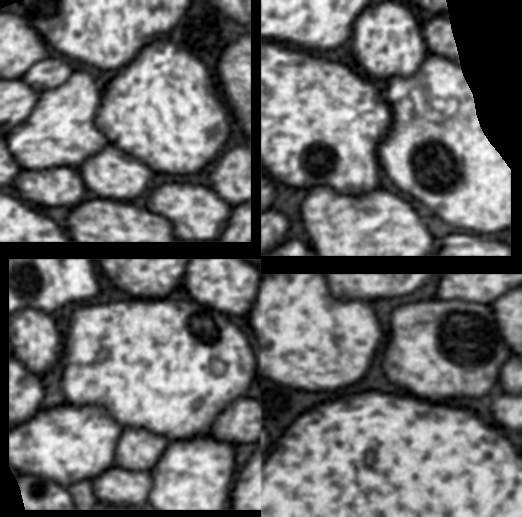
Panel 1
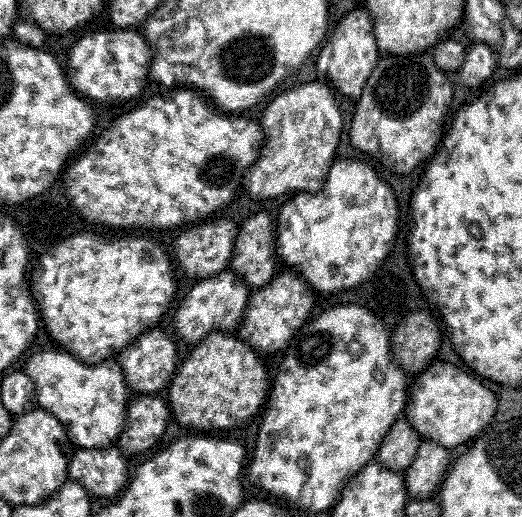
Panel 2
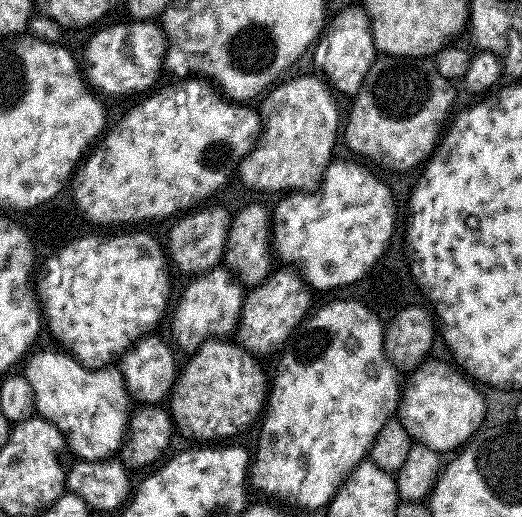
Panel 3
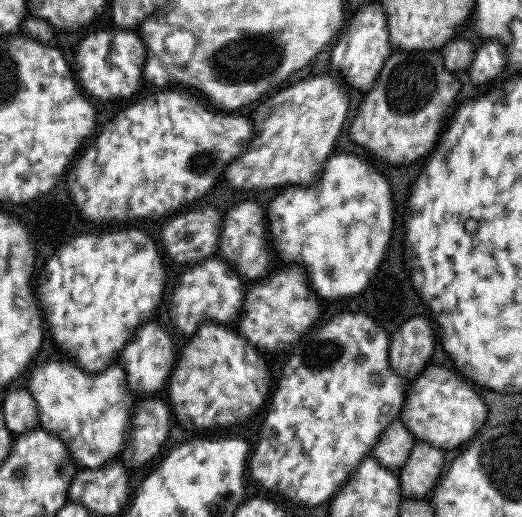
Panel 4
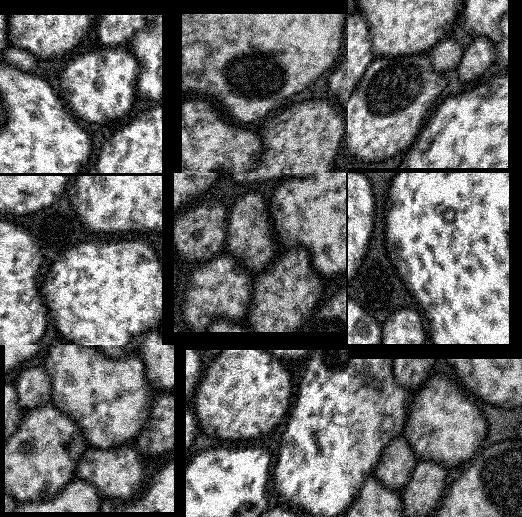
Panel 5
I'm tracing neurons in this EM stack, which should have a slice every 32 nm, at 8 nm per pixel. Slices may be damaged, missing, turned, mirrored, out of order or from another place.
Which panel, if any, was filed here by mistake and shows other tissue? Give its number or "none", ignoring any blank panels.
none

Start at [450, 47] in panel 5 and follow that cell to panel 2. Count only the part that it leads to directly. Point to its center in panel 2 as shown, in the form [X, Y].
[447, 56]

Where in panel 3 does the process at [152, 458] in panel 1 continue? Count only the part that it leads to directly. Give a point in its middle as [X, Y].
[392, 447]

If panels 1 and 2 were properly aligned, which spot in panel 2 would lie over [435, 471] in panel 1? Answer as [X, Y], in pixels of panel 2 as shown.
[501, 170]

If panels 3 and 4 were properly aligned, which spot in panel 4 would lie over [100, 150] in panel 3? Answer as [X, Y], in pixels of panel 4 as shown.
[92, 149]

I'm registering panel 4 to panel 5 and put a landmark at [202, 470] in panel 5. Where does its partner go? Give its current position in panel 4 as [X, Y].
[177, 464]

